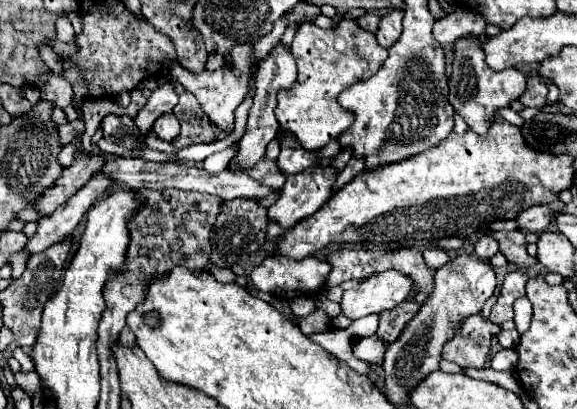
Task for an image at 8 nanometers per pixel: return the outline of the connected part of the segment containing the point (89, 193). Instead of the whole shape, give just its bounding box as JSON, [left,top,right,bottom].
[26,173,112,255]

